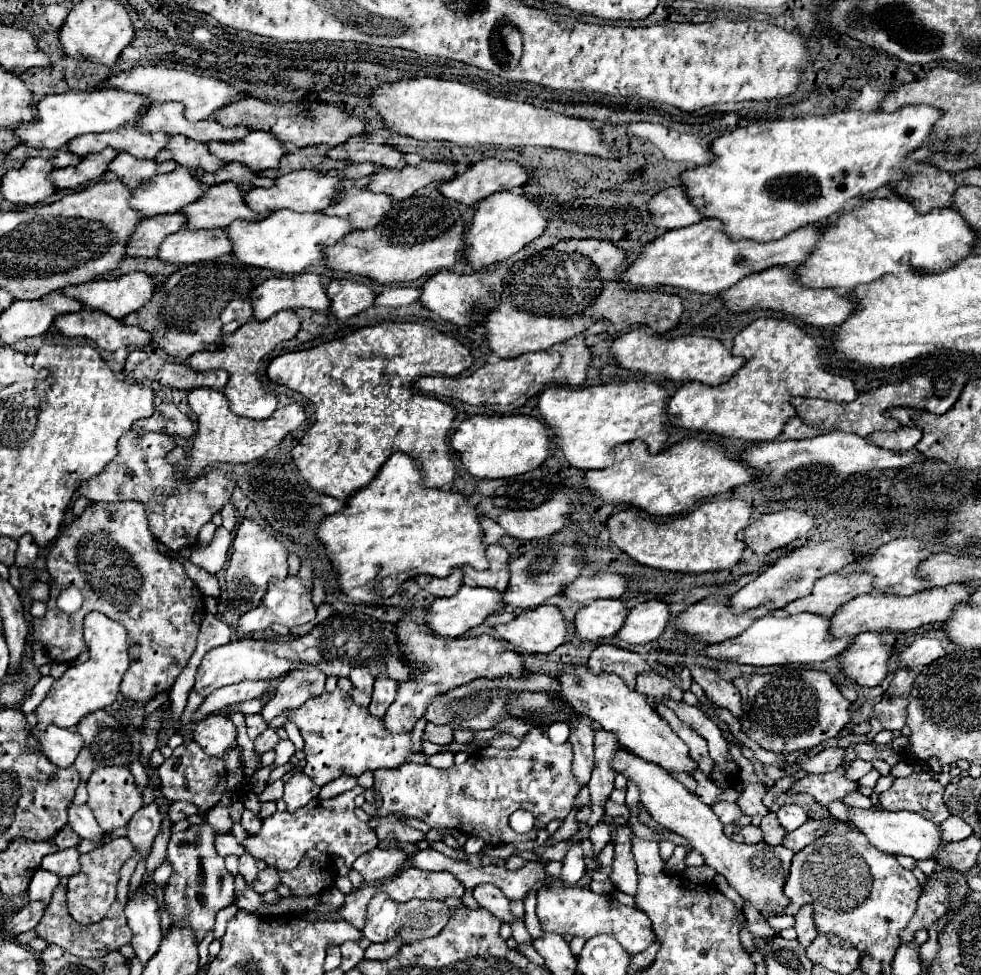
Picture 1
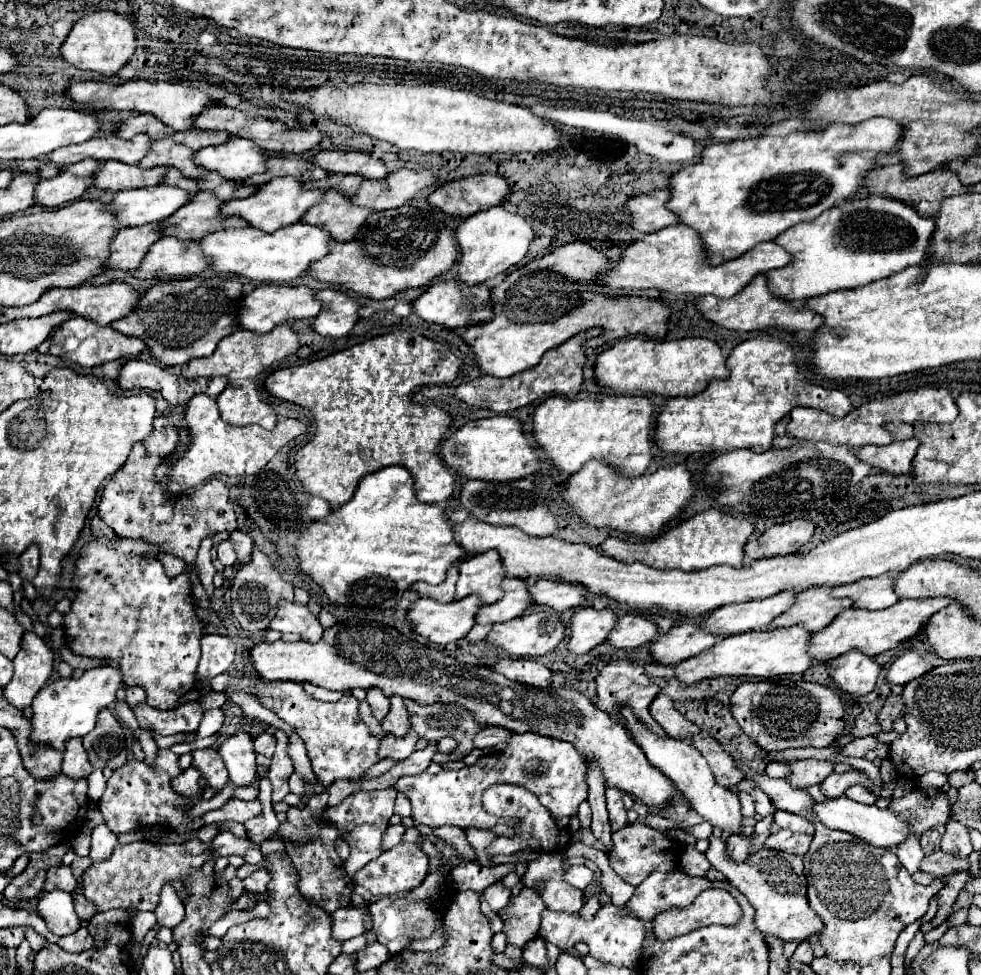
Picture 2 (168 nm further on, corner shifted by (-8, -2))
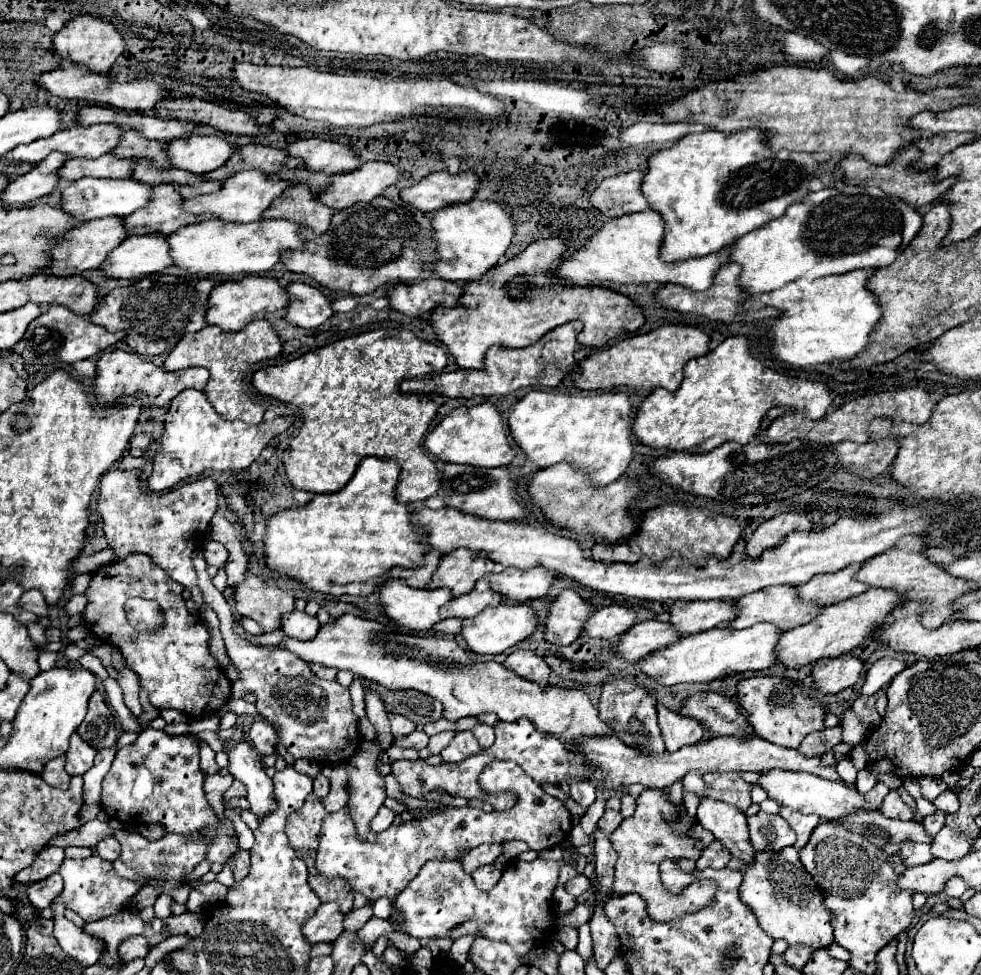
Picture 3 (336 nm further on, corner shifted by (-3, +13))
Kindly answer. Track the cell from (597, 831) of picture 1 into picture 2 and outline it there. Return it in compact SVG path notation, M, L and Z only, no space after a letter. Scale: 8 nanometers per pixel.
M599 886L599 890L587 898L587 902L583 904L583 908L579 910L579 912L583 912L583 916L589 916L589 918L591 918L593 912L597 912L597 908L601 906L601 904L599 904L599 894L601 894L601 892L603 892L603 886Z

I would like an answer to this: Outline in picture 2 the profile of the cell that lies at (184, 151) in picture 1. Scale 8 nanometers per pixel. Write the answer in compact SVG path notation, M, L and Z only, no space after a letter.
M157 140L153 150L139 162L141 168L155 168L155 166L175 166L187 178L201 178L207 170L195 168L195 160L191 160L195 152L185 144L175 144L173 140Z

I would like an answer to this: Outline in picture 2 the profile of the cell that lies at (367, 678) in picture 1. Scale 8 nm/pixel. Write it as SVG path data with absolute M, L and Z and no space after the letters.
M369 688L367 690L367 702L369 702L369 706L373 710L373 716L377 720L383 720L383 716L389 712L389 700L379 688Z

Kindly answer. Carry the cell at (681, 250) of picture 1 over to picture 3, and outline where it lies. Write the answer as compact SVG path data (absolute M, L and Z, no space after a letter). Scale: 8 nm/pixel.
M646 209L642 213L626 213L626 215L618 217L618 219L612 219L608 223L604 223L600 227L600 231L596 231L582 245L582 249L574 251L572 257L568 257L566 261L562 261L560 267L556 267L556 275L560 279L570 281L572 285L602 285L606 281L614 281L614 283L620 283L620 285L630 285L630 283L676 283L676 285L682 285L686 289L692 289L692 291L704 291L704 289L710 287L712 277L716 275L718 267L724 265L728 255L730 255L730 247L728 247L728 249L722 249L716 255L706 255L706 257L700 257L700 259L688 259L688 261L676 261L676 263L664 263L658 257L662 237L664 237L664 221L656 211Z

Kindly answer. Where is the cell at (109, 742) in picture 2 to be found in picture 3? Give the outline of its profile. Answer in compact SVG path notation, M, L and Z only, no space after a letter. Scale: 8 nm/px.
M94 691L88 703L88 713L78 727L78 735L96 749L104 749L118 741L120 731L116 729L116 717L112 709L106 705L104 695Z

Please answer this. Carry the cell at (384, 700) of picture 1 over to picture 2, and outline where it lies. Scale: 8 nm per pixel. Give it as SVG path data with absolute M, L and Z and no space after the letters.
M391 696L389 702L391 702L391 708L389 708L389 714L381 720L381 728L389 734L405 736L411 724L409 724L409 714L407 714L407 708L403 704L403 698Z

